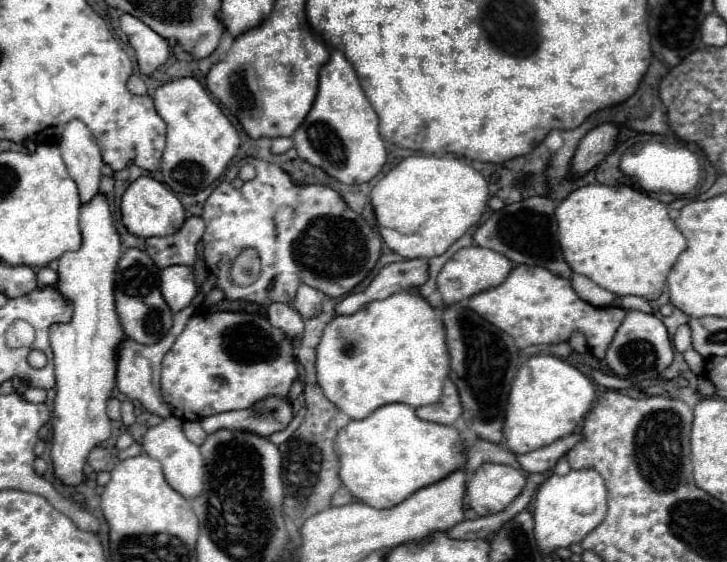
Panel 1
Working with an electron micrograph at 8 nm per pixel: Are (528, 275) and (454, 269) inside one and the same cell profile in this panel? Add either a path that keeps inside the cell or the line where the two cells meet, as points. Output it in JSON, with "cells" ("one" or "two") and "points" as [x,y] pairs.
{"cells":"two","points":[[469,298],[475,296],[475,294],[486,292],[486,289],[497,288],[509,276],[514,265]]}

